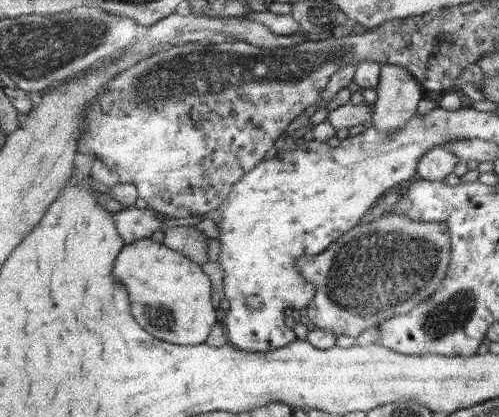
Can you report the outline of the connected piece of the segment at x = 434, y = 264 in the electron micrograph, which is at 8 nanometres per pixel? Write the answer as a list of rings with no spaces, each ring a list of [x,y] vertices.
[[[394,209],[385,211],[372,222],[361,223],[345,234],[328,253],[304,255],[296,259],[298,271],[318,285],[315,300],[305,313],[318,328],[332,331],[338,338],[342,335],[358,338],[364,331],[376,328],[382,322],[403,314],[416,304],[434,295],[442,282],[451,260],[451,237],[446,222],[414,221]]]

